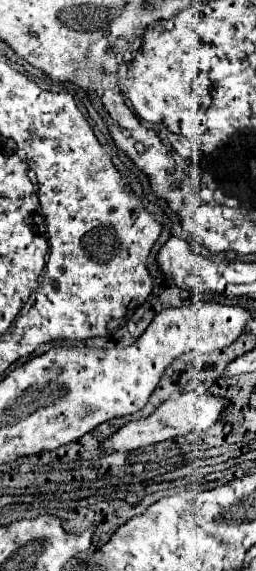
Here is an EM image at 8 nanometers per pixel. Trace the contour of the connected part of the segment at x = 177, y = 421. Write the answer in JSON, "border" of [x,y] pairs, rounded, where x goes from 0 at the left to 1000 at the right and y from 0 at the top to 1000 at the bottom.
{"border":[[[715,685],[715,688],[676,692],[645,706],[629,706],[582,730],[488,741],[465,755],[449,755],[426,769],[410,769],[395,776],[395,786],[512,790],[512,786],[574,783],[574,779],[598,779],[598,776],[621,776],[621,772],[652,772],[684,762],[723,762],[723,758],[746,758],[746,755],[785,758],[785,755],[816,751],[863,730],[871,716],[887,716],[879,699],[848,699],[840,692],[809,692],[809,688],[785,688],[785,685],[738,685],[738,688]]]}

